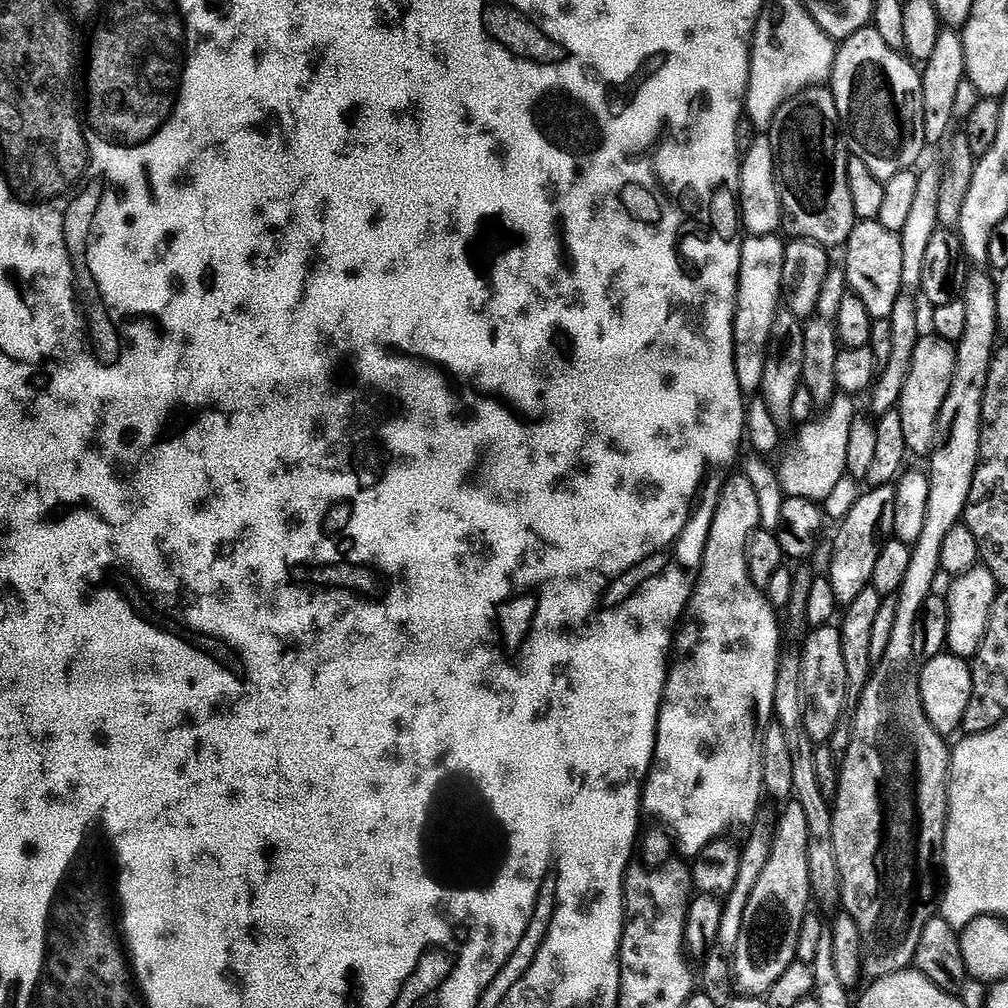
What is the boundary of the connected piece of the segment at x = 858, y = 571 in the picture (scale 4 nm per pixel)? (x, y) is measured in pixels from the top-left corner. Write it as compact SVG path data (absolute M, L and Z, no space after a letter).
M872 492L863 495L859 503L852 508L852 512L839 525L841 528L834 542L828 579L832 584L837 601L846 606L855 601L871 581L880 556L881 547L880 541L877 540L877 532L880 522L884 518L886 506L880 494L876 495L878 496L876 498L874 495L876 494Z

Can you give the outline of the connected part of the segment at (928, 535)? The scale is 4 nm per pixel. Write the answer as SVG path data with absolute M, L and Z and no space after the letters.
M964 424L958 428L950 448L943 450L939 447L932 458L932 484L928 486L927 516L924 519L922 534L918 542L913 545L910 566L896 596L898 604L892 616L898 621L898 634L902 636L902 642L908 642L908 638L904 636L910 634L910 626L918 626L920 612L935 589L934 582L941 569L942 543L950 530L959 524L968 505L976 481L976 469L982 458L983 444L984 436L976 436L976 432L972 434L972 430L966 428Z

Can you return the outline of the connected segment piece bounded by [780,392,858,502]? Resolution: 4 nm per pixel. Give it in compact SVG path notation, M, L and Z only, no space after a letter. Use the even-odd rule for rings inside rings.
M844 392L835 393L829 401L825 416L821 420L818 428L813 427L812 446L798 444L789 448L784 456L780 472L782 478L790 481L787 489L789 495L804 497L807 500L824 502L831 496L836 488L836 484L847 475L848 452L850 440L850 426L858 415L858 410L851 395ZM838 402L846 402L851 410L840 410L836 412Z

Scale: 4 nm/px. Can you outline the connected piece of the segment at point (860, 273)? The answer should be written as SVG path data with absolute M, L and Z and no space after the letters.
M865 220L857 223L851 239L846 245L848 257L844 268L848 271L851 291L866 306L873 321L887 320L895 308L895 302L905 287L904 283L904 242L897 233L886 230L879 220Z

